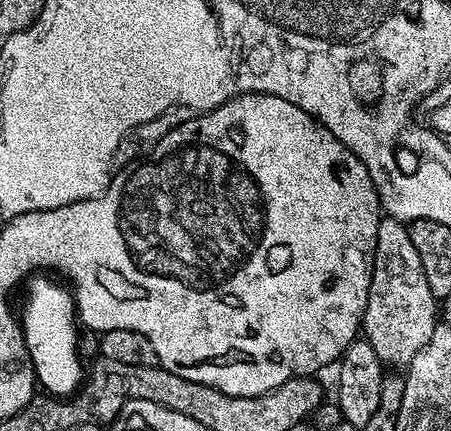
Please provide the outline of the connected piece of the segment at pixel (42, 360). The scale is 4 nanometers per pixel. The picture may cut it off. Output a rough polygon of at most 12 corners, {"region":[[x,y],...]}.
{"region":[[37,275],[20,326],[36,382],[69,397],[85,377],[72,292]]}

